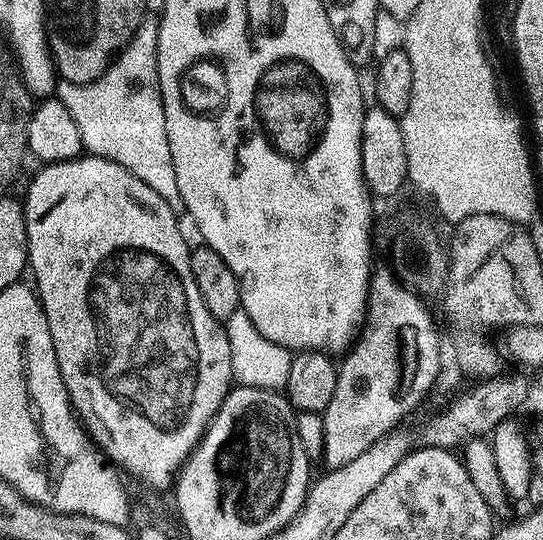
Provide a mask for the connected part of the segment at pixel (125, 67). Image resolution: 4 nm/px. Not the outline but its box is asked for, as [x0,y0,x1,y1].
[54,17,184,212]

